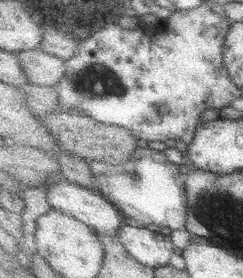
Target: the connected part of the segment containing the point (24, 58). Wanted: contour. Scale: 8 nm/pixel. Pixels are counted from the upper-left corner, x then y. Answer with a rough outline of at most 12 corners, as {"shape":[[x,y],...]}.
{"shape":[[42,49],[17,54],[33,85],[54,86],[67,62]]}

